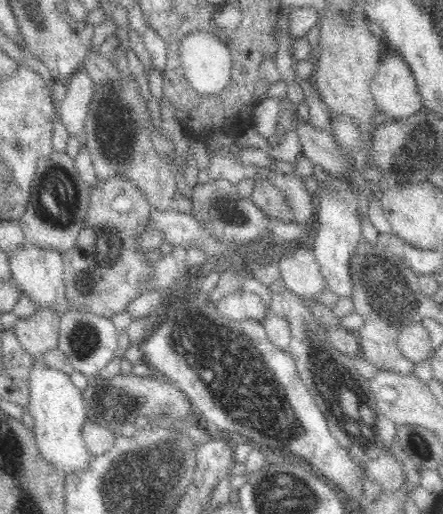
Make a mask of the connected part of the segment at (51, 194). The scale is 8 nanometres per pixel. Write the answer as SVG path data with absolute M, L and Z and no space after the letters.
M52 151L48 158L41 158L34 170L34 179L30 185L30 201L18 218L25 242L41 248L52 248L61 255L67 254L85 228L89 214L88 184L81 180L74 160L66 153Z

